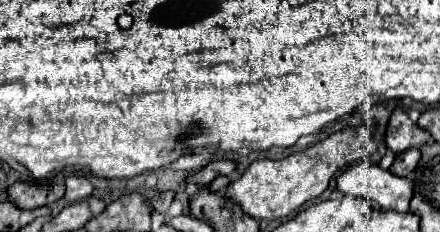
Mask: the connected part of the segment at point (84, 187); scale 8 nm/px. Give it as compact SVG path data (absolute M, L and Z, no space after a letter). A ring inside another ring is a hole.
M69 176L67 180L65 180L65 198L67 198L67 202L79 202L79 200L83 200L83 198L87 198L87 196L91 196L91 192L93 192L93 186L91 186L91 182L87 180L87 178L83 178L83 176Z

